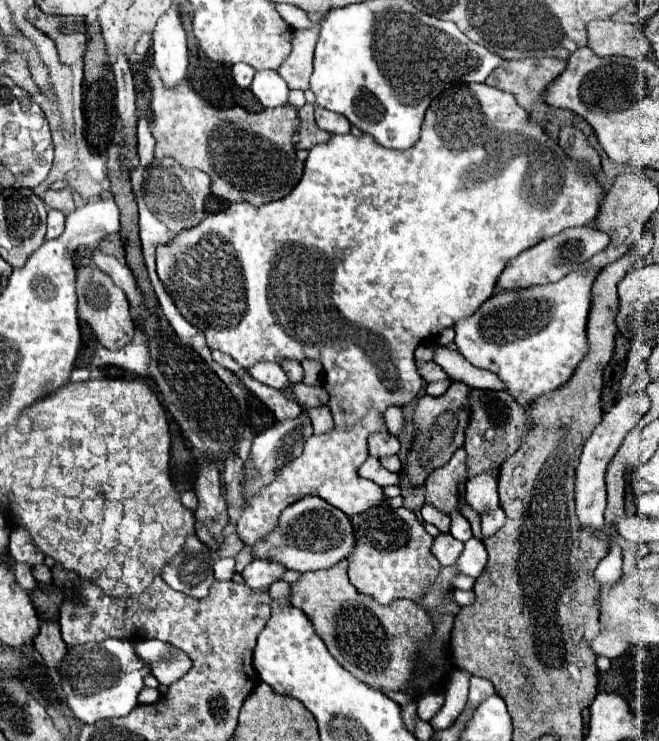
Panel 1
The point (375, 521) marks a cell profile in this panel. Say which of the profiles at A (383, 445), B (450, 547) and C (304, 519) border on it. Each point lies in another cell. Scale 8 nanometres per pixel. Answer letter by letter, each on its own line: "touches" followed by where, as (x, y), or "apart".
A: apart
B: touches (434, 555)
C: touches (355, 536)

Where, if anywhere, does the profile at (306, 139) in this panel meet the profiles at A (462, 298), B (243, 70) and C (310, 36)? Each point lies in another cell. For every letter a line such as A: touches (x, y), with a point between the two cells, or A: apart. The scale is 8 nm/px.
A: touches (320, 144)
B: apart
C: apart

